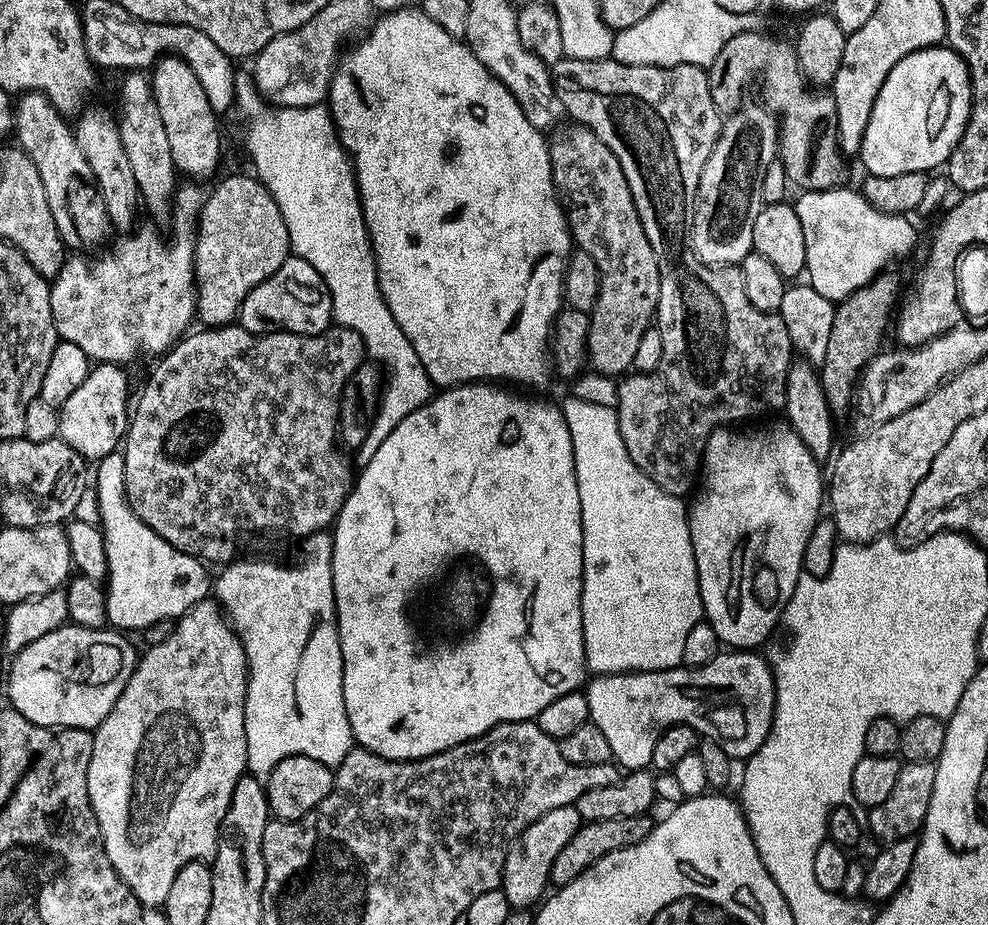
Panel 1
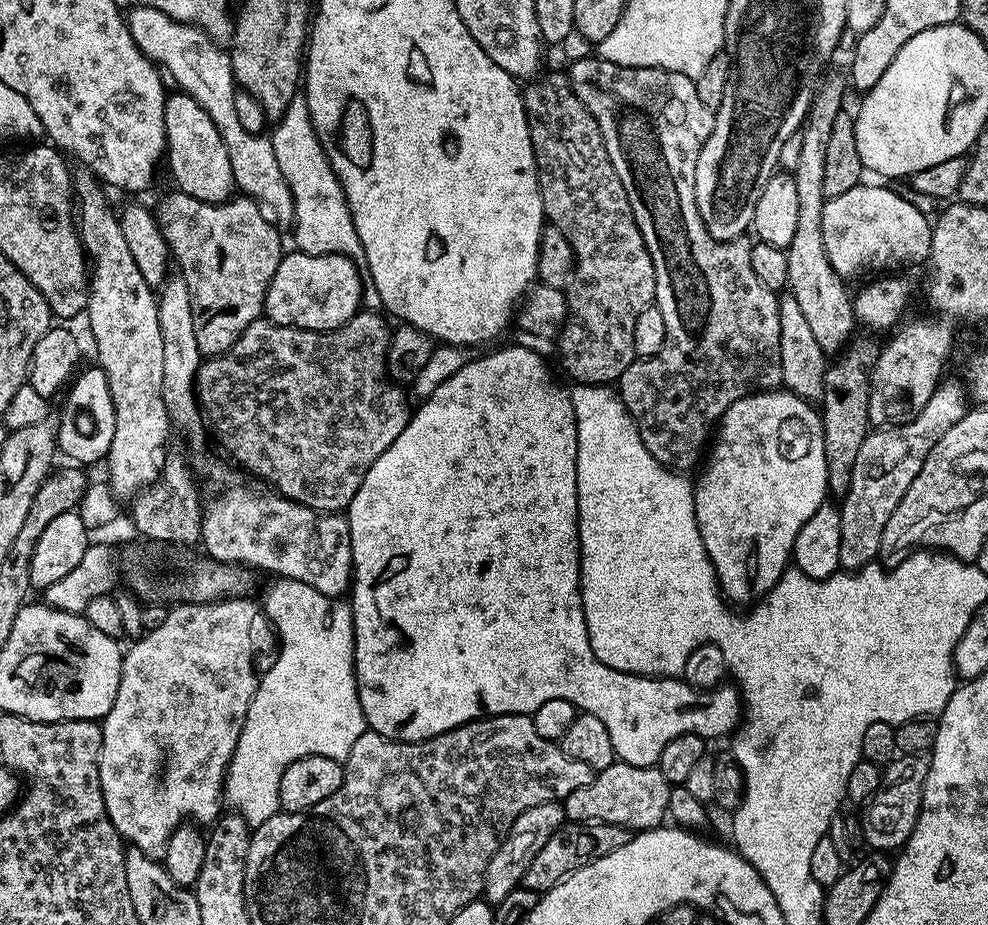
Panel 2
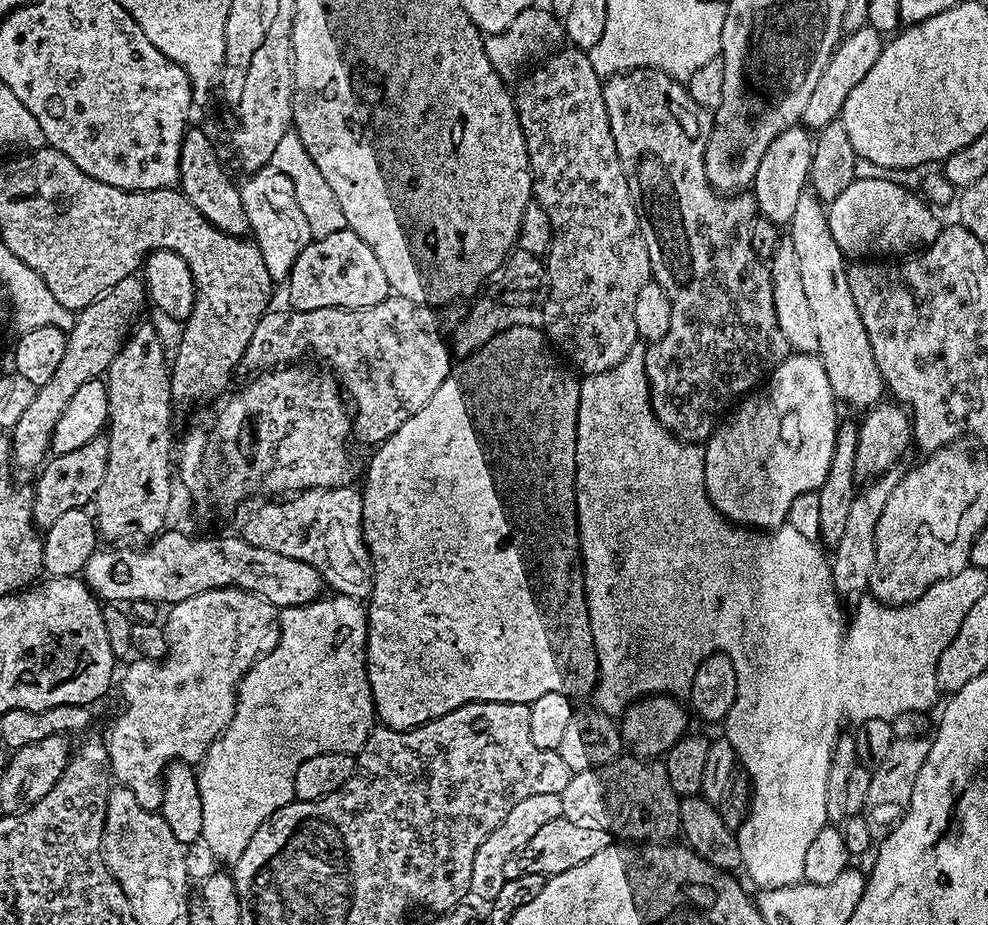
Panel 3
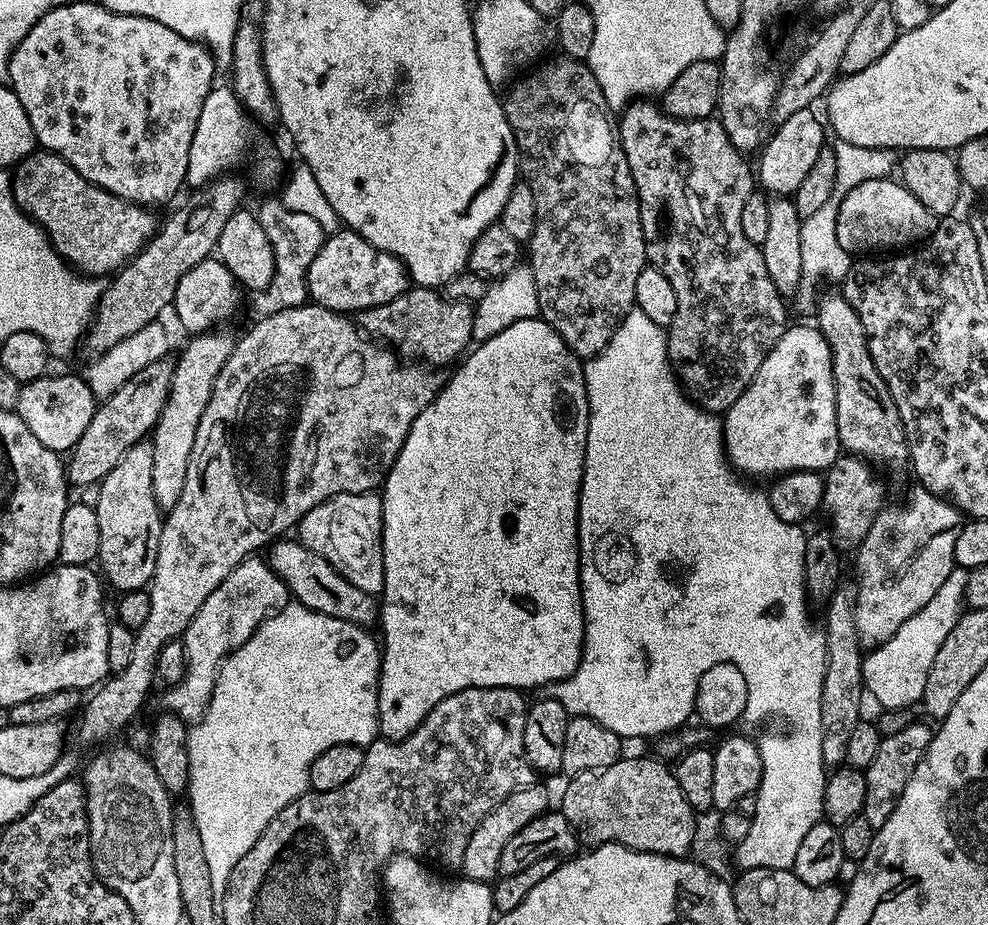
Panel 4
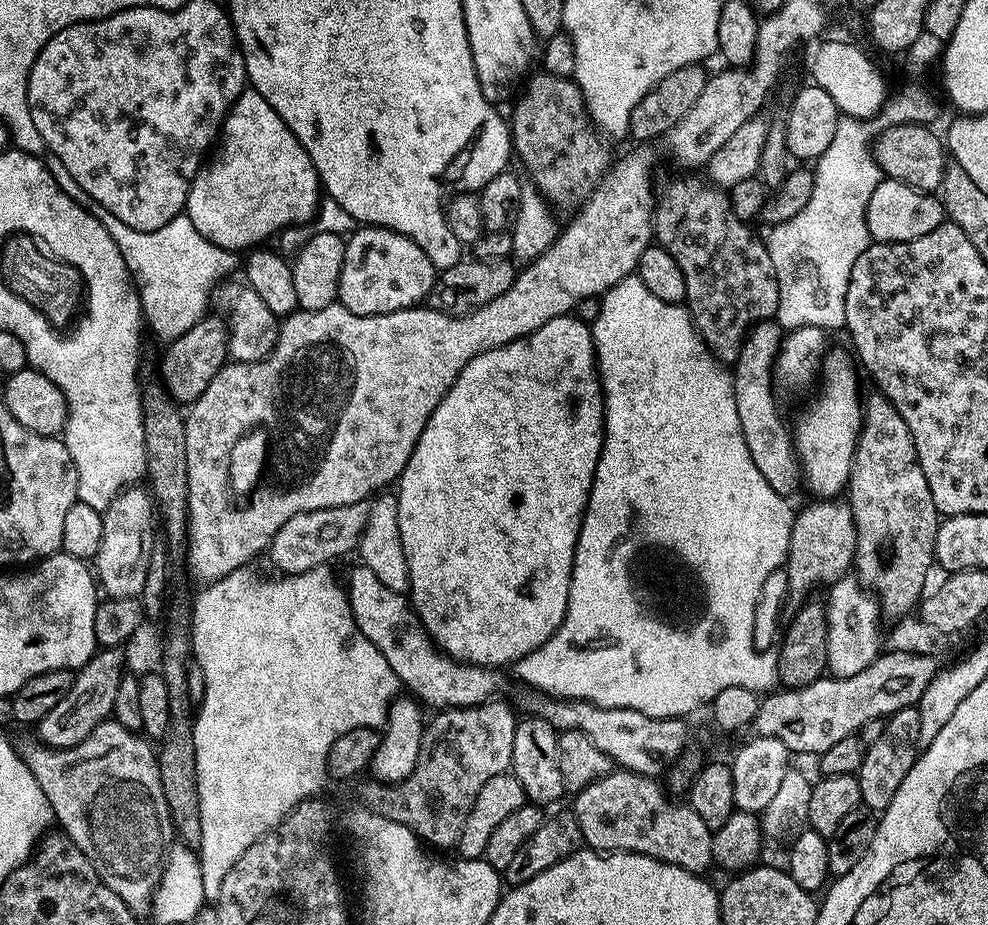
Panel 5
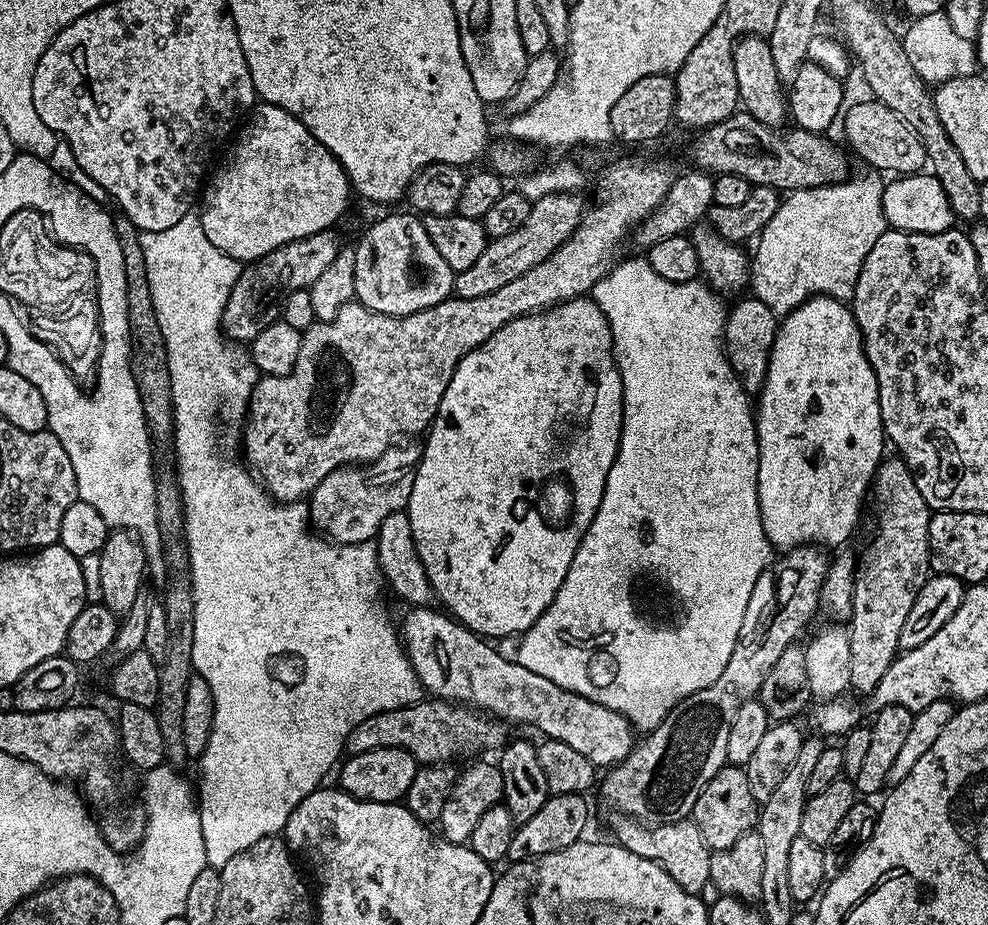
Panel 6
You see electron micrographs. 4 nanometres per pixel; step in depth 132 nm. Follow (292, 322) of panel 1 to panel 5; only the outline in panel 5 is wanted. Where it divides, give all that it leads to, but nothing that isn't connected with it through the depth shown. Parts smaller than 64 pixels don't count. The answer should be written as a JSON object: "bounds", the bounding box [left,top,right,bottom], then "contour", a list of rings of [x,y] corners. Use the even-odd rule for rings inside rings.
{"bounds":[336,226,438,316],"contour":[[[360,226],[347,237],[336,295],[338,303],[359,316],[381,316],[417,307],[436,287],[438,269],[426,258],[426,250],[410,238],[388,228]]]}

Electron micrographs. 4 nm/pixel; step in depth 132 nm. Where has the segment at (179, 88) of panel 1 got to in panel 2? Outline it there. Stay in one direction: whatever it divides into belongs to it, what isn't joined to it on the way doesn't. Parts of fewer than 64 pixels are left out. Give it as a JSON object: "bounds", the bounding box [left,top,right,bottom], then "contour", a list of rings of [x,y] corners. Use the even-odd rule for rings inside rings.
{"bounds":[164,90,237,204],"contour":[[[176,90],[176,93],[169,95],[164,101],[164,121],[166,122],[166,168],[172,171],[172,180],[179,191],[190,194],[190,198],[198,198],[198,202],[210,202],[221,204],[232,199],[237,191],[234,182],[234,170],[230,170],[230,154],[226,154],[226,142],[222,142],[222,134],[218,126],[214,126],[210,114],[194,102],[194,98],[183,90]]]}

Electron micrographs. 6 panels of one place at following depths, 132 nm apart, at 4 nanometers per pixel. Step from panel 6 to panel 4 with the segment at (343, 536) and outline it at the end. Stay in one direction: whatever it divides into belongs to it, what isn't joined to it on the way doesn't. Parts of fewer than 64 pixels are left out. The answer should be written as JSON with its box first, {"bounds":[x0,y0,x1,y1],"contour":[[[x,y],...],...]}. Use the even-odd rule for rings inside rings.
{"bounds":[164,559,290,722],"contour":[[[267,559],[243,560],[202,602],[202,610],[194,614],[190,626],[182,637],[186,650],[186,674],[182,682],[171,685],[164,696],[164,708],[180,716],[185,722],[195,722],[204,715],[220,673],[220,665],[236,648],[241,648],[260,625],[290,603],[286,582],[268,565]]]}

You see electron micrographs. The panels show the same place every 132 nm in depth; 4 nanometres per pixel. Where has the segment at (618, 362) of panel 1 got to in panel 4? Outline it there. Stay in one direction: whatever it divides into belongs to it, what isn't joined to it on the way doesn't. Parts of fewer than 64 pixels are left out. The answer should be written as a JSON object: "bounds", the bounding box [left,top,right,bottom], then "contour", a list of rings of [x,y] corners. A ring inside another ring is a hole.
{"bounds":[502,59,648,358],"contour":[[[559,59],[552,60],[549,64],[541,63],[539,67],[532,70],[537,70],[537,72],[529,71],[523,79],[513,83],[507,89],[507,91],[509,90],[508,97],[506,95],[503,97],[502,105],[516,139],[516,151],[520,160],[519,171],[522,173],[523,183],[528,184],[530,190],[534,190],[536,225],[532,239],[526,244],[526,260],[534,274],[539,315],[548,321],[548,325],[560,335],[562,342],[566,342],[566,346],[575,356],[594,358],[610,342],[610,338],[618,330],[625,314],[632,311],[636,302],[634,286],[638,282],[638,274],[642,274],[642,270],[646,267],[648,251],[640,221],[640,199],[636,193],[634,178],[630,174],[630,166],[626,162],[626,154],[620,145],[620,133],[617,121],[614,119],[614,109],[606,102],[606,98],[602,94],[602,86],[598,86],[598,78],[594,78],[594,74],[589,70],[585,61]]]}

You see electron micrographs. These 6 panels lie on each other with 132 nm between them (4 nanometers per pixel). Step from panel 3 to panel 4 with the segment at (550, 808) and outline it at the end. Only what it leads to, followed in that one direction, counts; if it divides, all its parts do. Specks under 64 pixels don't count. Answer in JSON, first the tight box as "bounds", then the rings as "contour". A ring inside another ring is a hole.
{"bounds":[459,782,549,884],"contour":[[[539,782],[527,784],[525,788],[517,788],[498,807],[490,810],[490,814],[486,814],[486,818],[482,818],[482,822],[478,822],[474,834],[470,834],[466,854],[462,854],[459,871],[467,879],[477,880],[483,884],[495,881],[500,871],[502,849],[505,848],[506,842],[510,842],[510,838],[514,838],[514,834],[518,834],[518,830],[522,830],[522,826],[534,822],[534,818],[549,811],[549,808],[548,792]]]}

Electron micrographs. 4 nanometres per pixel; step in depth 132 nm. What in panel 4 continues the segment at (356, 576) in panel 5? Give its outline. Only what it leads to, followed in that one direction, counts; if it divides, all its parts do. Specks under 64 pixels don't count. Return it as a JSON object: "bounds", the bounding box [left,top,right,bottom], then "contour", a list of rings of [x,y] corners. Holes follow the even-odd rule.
{"bounds":[266,539,377,626],"contour":[[[299,539],[273,540],[266,549],[266,559],[268,565],[278,574],[278,578],[286,582],[291,599],[295,603],[351,624],[372,626],[377,623],[377,597],[372,596],[366,590],[358,590],[354,582],[347,580],[335,566],[326,562],[326,558],[319,556],[313,548],[307,548],[305,544],[301,544]]]}

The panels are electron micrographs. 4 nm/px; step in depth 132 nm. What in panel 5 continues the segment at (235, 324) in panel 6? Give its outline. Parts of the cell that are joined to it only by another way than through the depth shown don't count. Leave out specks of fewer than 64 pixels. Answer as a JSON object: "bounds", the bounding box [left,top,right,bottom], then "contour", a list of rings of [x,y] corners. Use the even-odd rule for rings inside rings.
{"bounds":[160,318,229,406],"contour":[[[205,318],[186,330],[177,340],[167,345],[164,357],[160,360],[160,376],[164,379],[164,388],[169,392],[177,405],[191,406],[196,399],[210,386],[214,374],[218,374],[229,359],[228,355],[228,330],[223,319],[211,320]]]}

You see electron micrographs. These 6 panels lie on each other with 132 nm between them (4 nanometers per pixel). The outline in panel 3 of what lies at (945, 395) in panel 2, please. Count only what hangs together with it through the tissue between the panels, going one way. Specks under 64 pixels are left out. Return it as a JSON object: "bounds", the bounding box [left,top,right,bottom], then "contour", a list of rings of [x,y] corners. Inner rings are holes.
{"bounds":[831,470,901,602],"contour":[[[893,470],[876,477],[875,480],[865,483],[859,489],[854,498],[846,527],[842,538],[831,553],[832,581],[836,592],[845,601],[856,602],[868,592],[870,574],[874,570],[874,546],[876,545],[876,531],[878,530],[878,518],[882,518],[882,509],[886,507],[886,501],[890,494],[894,494],[894,486],[899,482],[901,473]]]}

